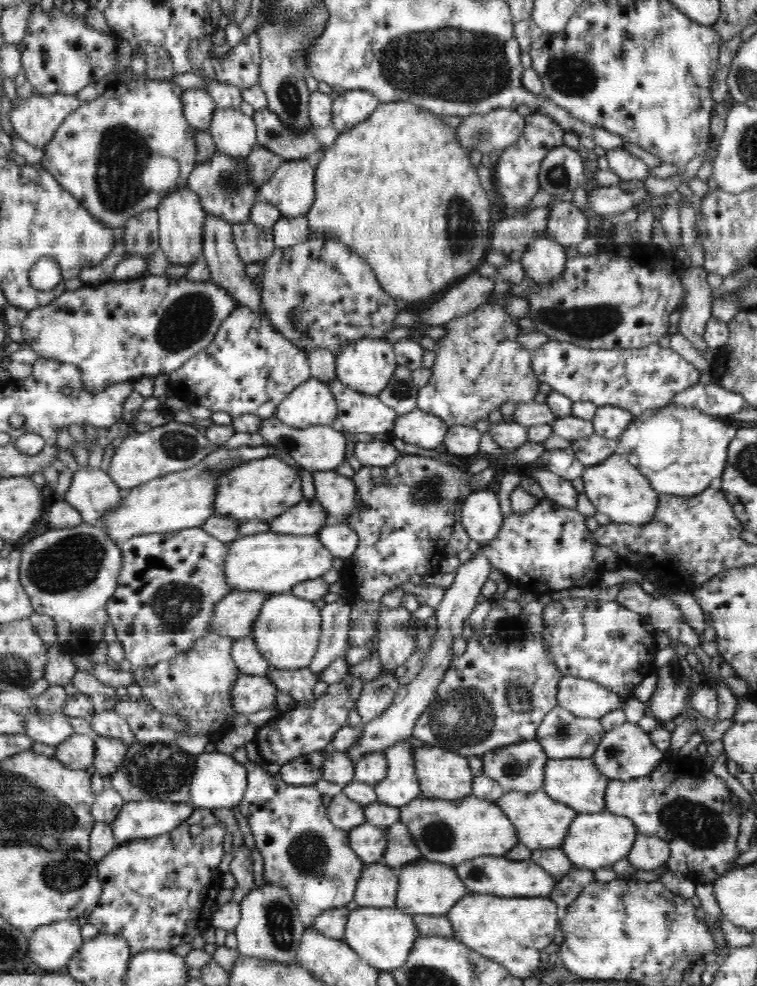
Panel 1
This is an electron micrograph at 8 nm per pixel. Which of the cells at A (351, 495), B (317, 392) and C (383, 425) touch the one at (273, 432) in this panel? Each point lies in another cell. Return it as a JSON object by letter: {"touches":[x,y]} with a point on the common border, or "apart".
{"A":{"touches":[323,470]},"B":{"touches":[299,427]},"C":{"touches":[339,428]}}

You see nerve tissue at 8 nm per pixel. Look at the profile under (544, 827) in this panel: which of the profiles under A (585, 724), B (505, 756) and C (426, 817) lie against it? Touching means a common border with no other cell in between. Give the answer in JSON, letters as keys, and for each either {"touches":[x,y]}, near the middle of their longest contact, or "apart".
{"A":"apart","B":{"touches":[523,791]},"C":{"touches":[509,819]}}

